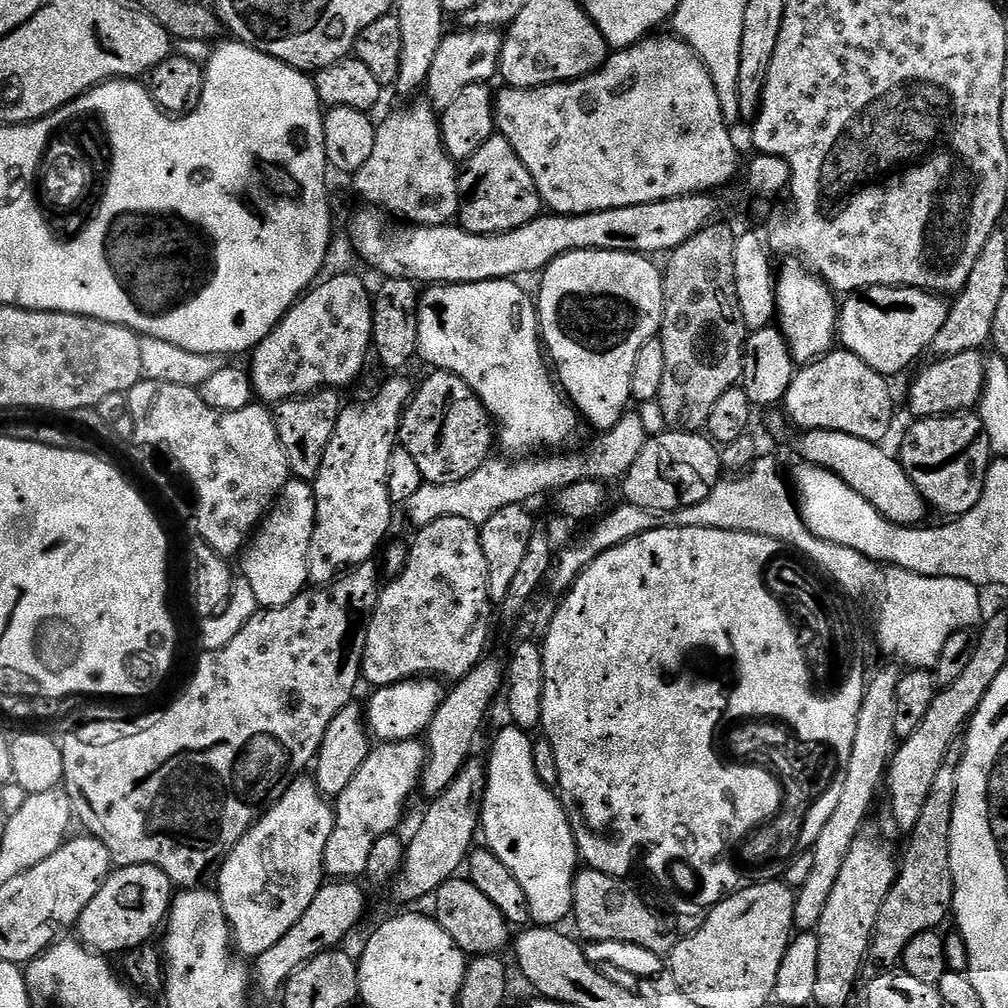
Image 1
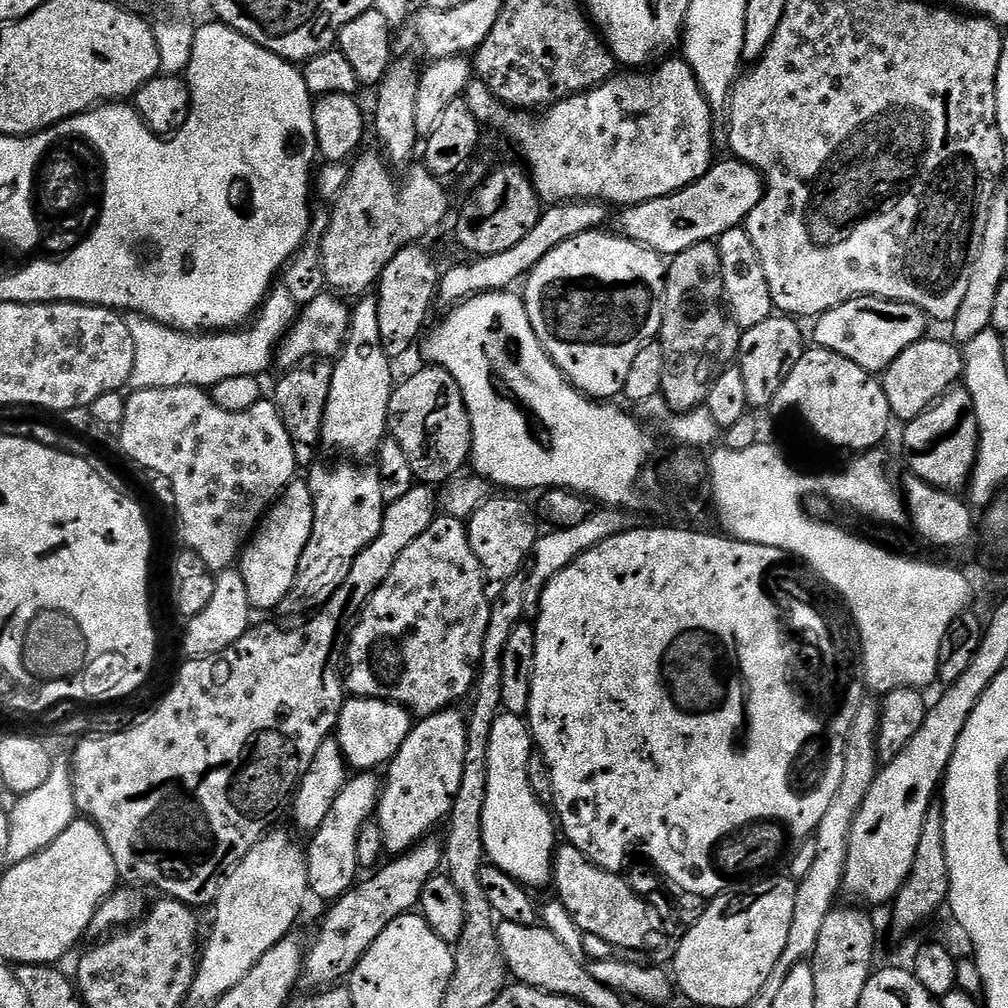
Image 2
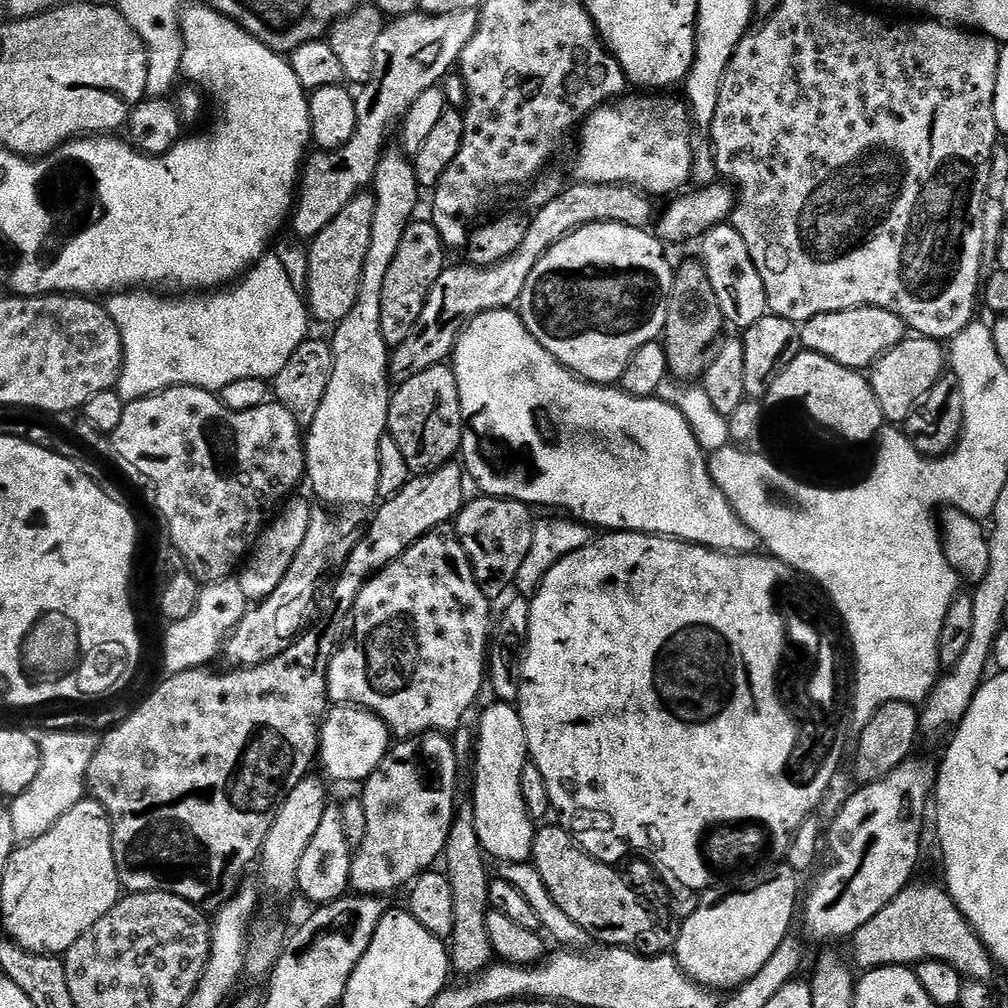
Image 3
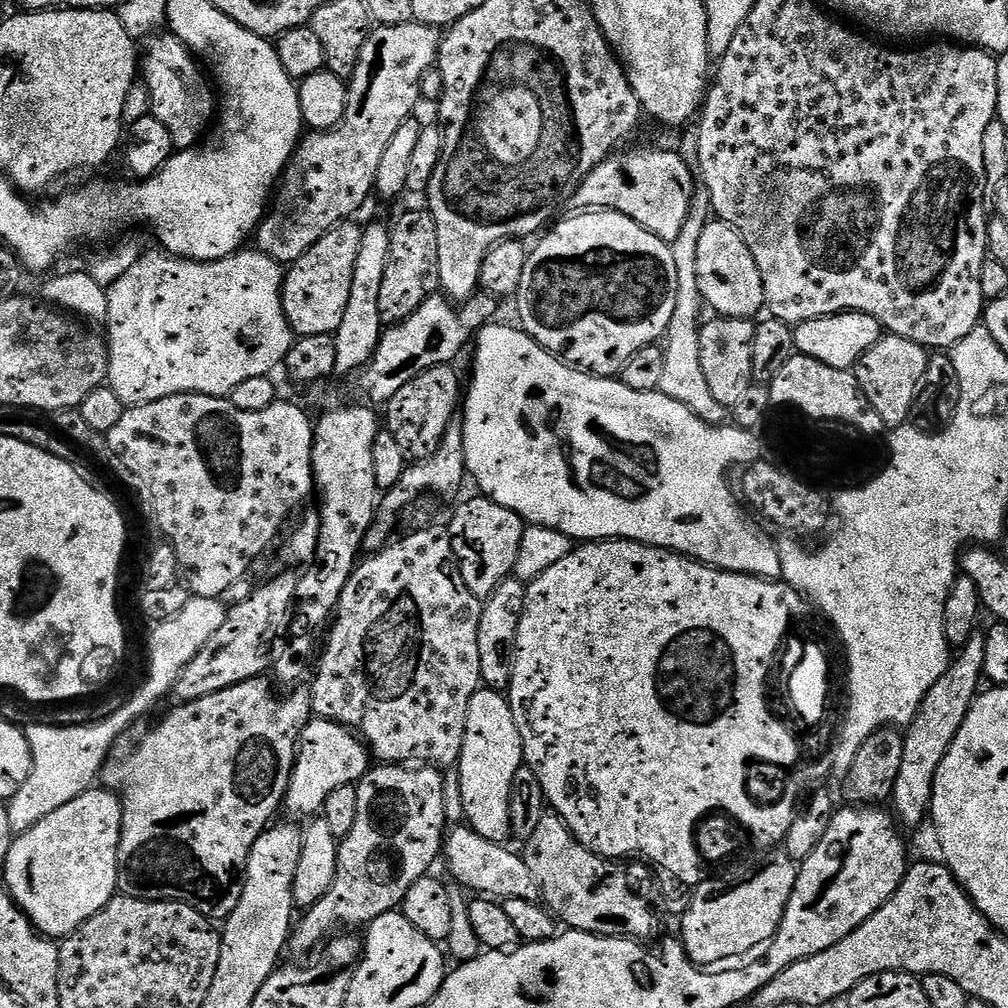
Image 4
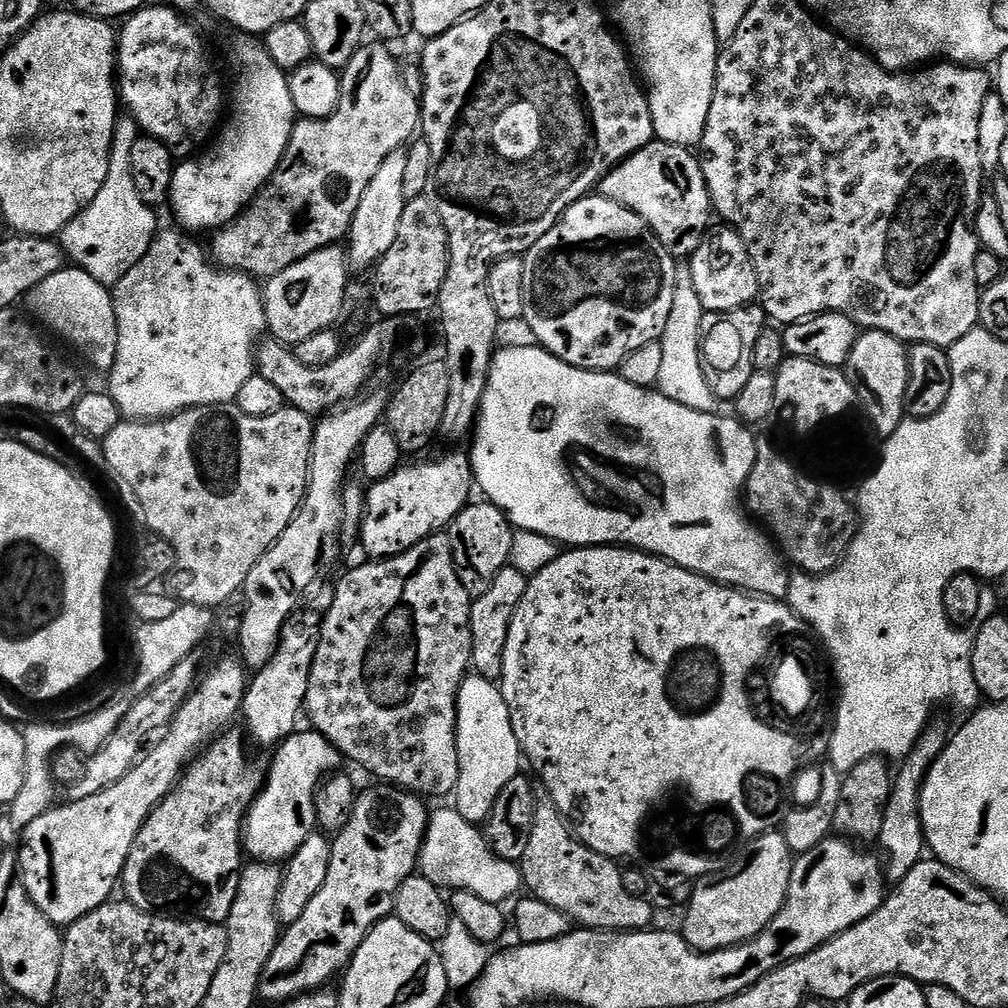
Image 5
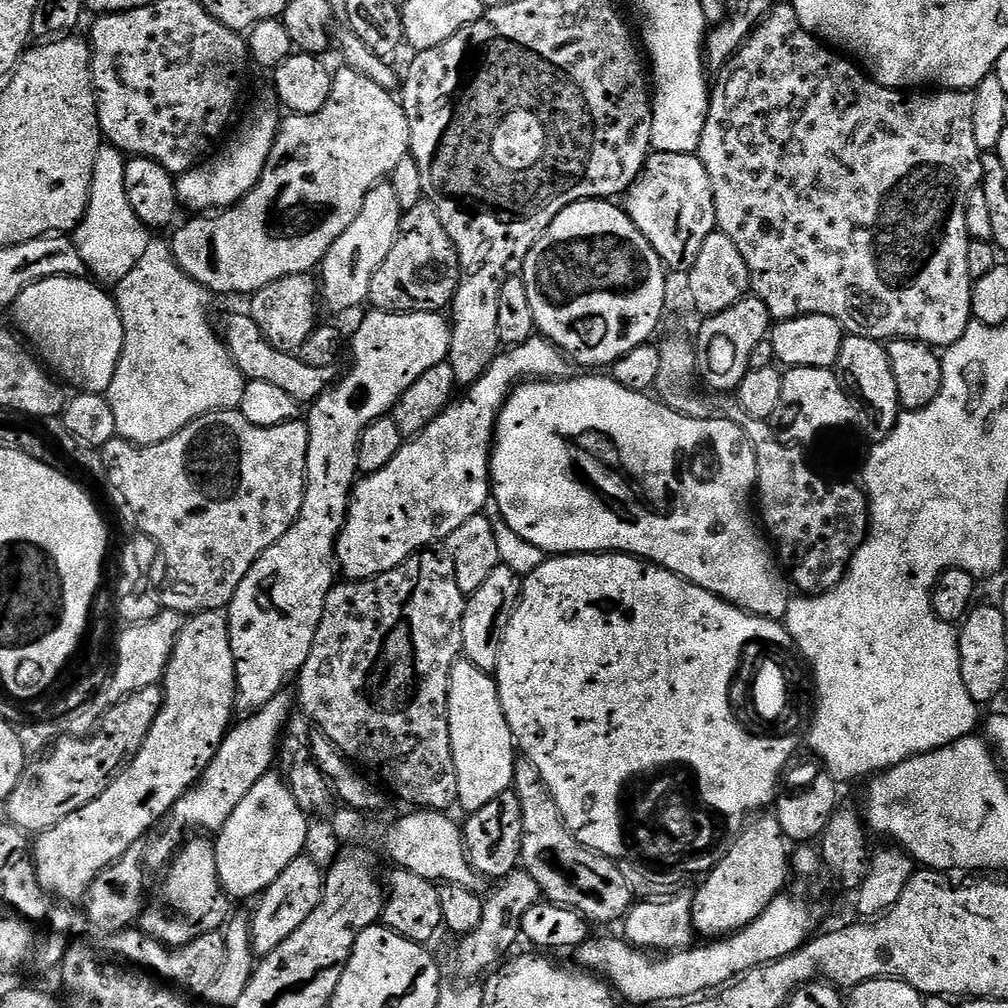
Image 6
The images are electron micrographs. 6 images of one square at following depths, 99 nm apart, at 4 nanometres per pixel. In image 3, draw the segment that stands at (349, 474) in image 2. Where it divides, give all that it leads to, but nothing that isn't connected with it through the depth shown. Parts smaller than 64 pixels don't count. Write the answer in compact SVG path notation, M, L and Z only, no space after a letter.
M313 507L305 541L295 554L286 576L265 600L249 607L242 622L238 622L235 630L228 635L222 656L229 660L232 668L253 668L262 662L270 662L270 658L278 658L278 654L285 652L293 640L305 631L304 619L308 616L308 607L315 602L316 591L324 575L335 564L343 565L350 552L350 540L348 544L343 526L331 515L335 516L327 507Z

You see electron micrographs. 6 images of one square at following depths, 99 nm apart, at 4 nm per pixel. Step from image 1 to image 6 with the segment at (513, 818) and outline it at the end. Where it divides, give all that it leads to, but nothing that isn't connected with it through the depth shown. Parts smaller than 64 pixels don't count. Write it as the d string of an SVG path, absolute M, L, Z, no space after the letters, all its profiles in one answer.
M463 658L456 661L450 674L448 721L454 770L458 774L458 804L471 814L512 788L518 749L502 710L495 679Z

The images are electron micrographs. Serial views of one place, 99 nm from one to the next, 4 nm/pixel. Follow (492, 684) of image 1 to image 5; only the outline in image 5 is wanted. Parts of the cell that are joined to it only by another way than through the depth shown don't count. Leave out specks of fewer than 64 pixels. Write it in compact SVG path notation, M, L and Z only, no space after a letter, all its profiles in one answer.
M376 786L368 788L356 797L356 805L350 814L350 822L341 832L335 833L331 841L330 870L326 870L326 882L322 882L322 890L314 894L310 906L302 913L298 922L287 925L283 929L280 941L274 946L274 954L270 954L270 962L266 962L264 976L260 979L261 1001L269 1000L276 1006L296 996L304 996L307 992L323 989L332 979L339 977L352 963L352 956L362 946L369 930L379 920L387 920L393 915L396 906L396 895L406 882L417 871L420 862L420 847L424 844L424 834L428 829L430 808L415 792L406 792L395 786Z

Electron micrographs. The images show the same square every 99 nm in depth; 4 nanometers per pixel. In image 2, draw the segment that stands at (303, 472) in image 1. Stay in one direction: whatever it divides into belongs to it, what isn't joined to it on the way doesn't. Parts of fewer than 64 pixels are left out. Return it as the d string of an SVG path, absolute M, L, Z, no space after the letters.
M316 358L311 362L301 364L298 368L287 369L281 375L284 377L276 384L274 403L277 410L280 411L282 422L286 422L290 442L294 442L297 465L308 466L317 459L316 448L321 447L320 435L326 414L326 402L330 398L332 370L333 365L327 359Z

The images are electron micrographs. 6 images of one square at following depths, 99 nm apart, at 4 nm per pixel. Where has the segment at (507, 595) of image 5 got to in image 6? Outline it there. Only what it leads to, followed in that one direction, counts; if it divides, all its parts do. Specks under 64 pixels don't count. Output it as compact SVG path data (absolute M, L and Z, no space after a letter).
M501 566L491 572L490 578L486 578L486 582L482 582L472 596L467 597L462 618L462 656L478 666L478 670L495 673L506 626L514 614L516 603L520 601L521 587L522 577L514 570Z

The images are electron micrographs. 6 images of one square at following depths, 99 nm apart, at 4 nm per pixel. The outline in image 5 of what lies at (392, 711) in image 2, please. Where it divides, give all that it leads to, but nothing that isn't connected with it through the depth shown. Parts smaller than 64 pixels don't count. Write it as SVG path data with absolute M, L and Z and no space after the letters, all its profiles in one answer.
M307 731L293 732L275 749L276 757L272 764L270 760L264 787L256 795L256 800L248 812L242 847L253 861L287 861L296 853L298 846L302 846L302 842L306 842L306 838L310 838L317 831L318 785L325 777L339 769L336 767L342 764L342 757L339 750L321 732Z

